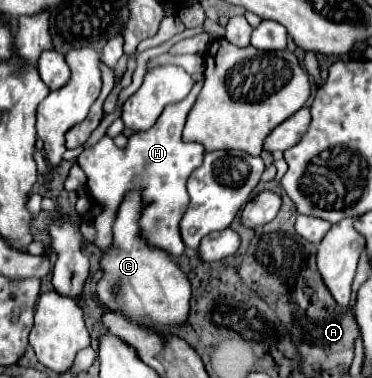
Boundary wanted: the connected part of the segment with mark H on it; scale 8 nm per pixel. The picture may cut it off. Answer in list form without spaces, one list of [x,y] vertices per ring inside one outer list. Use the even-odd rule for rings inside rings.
[[[196,83],[188,97],[176,105],[168,105],[164,113],[158,117],[156,125],[142,133],[132,133],[128,145],[118,149],[110,137],[102,137],[94,147],[80,153],[78,163],[84,169],[88,181],[86,189],[90,201],[100,205],[100,213],[94,217],[94,247],[100,251],[112,245],[112,225],[116,221],[116,213],[120,201],[130,191],[140,191],[144,199],[144,207],[140,213],[140,239],[148,241],[148,247],[162,249],[172,257],[184,253],[184,241],[180,239],[180,219],[188,209],[190,197],[186,193],[186,181],[192,175],[192,169],[198,169],[204,161],[206,149],[200,143],[190,143],[182,139],[182,129],[186,123],[186,115],[192,109],[202,83]]]

